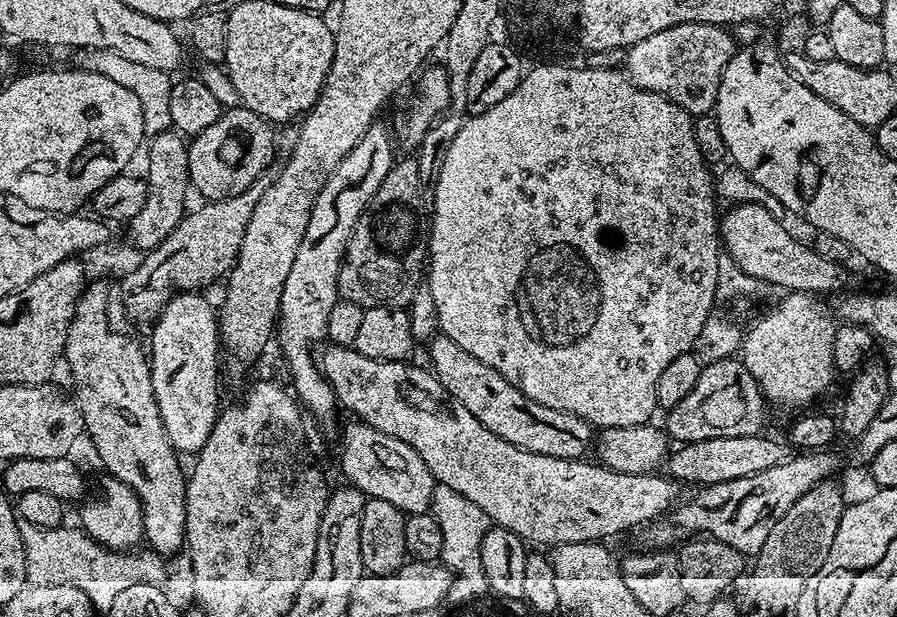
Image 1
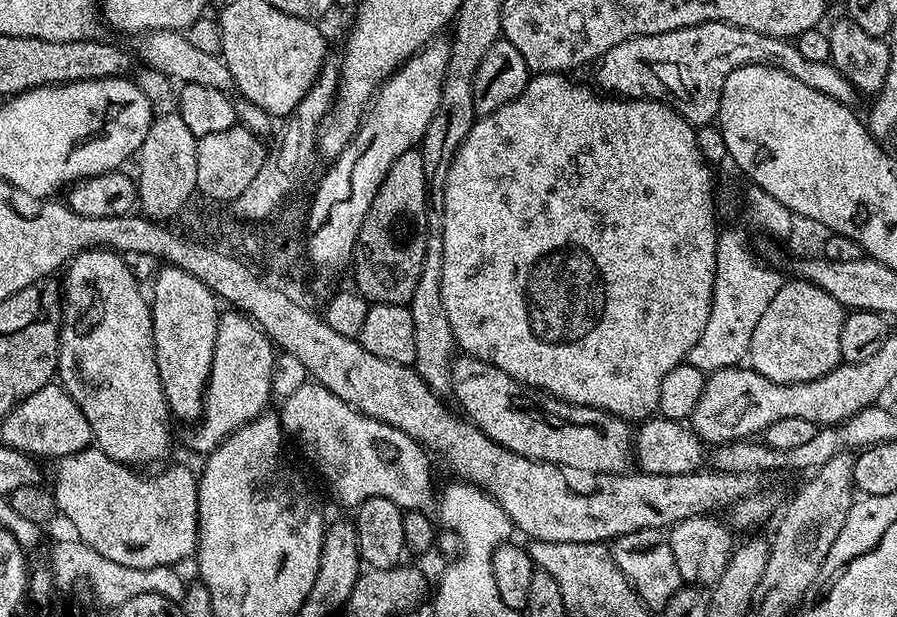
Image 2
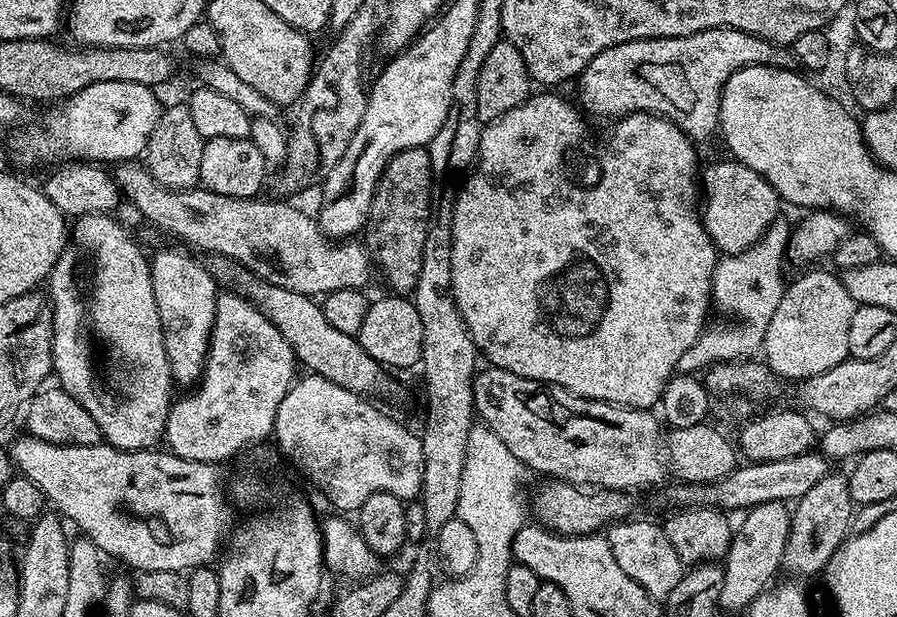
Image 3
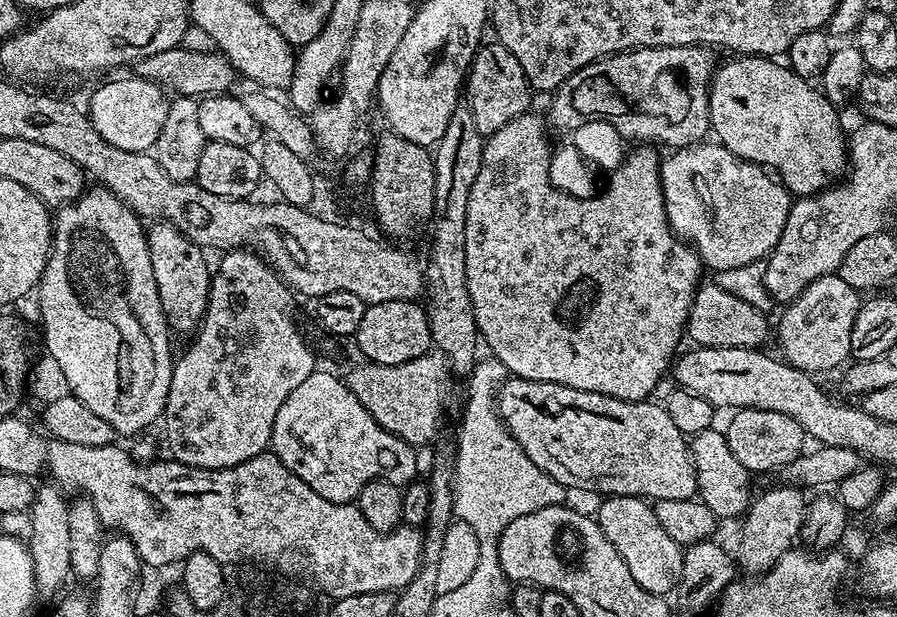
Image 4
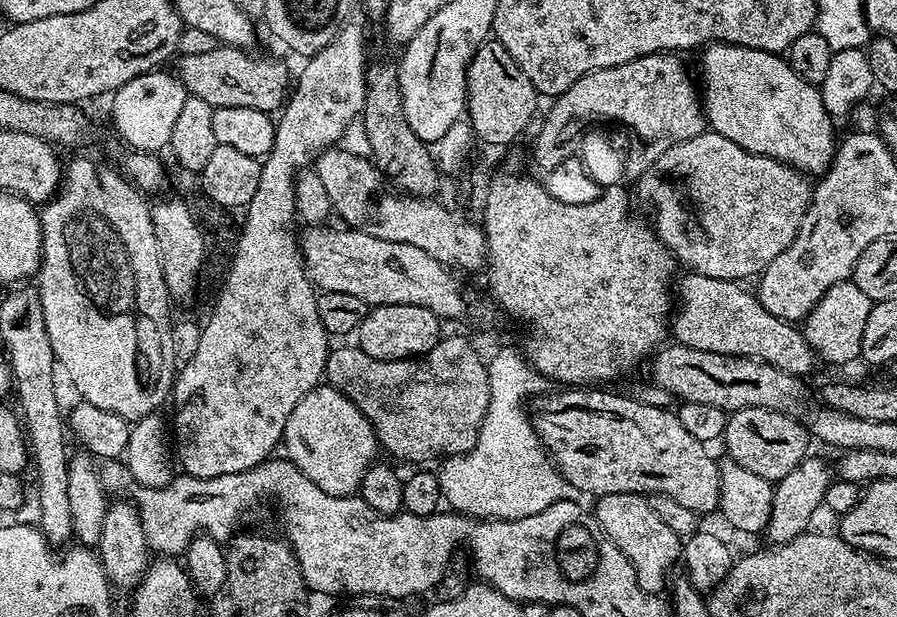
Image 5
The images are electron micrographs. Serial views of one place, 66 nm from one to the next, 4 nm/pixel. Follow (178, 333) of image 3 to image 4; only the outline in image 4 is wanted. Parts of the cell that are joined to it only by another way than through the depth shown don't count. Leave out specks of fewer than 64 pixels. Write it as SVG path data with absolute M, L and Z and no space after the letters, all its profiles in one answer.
M156 222L147 229L150 260L154 266L154 282L158 282L158 294L162 298L164 317L168 319L169 329L195 333L199 329L204 313L208 311L208 291L212 285L213 273L208 272L205 249L199 248L190 238L184 236L173 224Z

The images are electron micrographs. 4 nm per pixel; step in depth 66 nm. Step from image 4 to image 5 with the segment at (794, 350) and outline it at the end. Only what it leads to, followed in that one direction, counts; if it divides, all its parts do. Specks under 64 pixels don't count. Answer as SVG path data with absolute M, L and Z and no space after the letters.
M851 279L830 286L830 290L816 304L808 319L803 321L802 331L806 342L821 361L828 364L848 364L859 357L862 346L862 332L866 327L866 318L874 301L866 298L862 290Z

